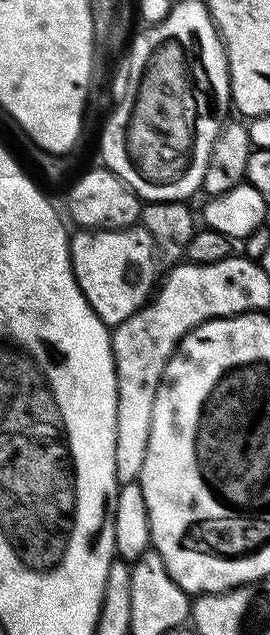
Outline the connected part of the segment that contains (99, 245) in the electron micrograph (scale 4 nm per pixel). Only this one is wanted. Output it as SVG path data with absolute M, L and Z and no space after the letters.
M143 227L74 231L69 241L69 257L79 290L83 290L91 310L107 326L131 318L131 314L145 307L154 291L155 249L151 234Z

